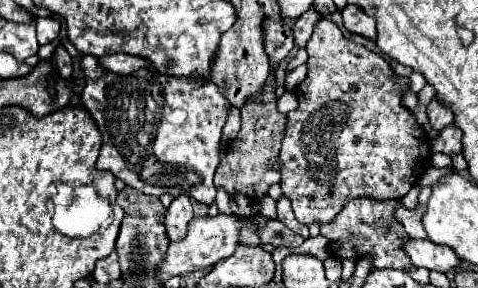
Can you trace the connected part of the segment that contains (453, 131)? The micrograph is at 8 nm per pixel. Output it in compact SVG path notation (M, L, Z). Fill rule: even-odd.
M452 124L450 128L440 132L440 138L432 140L430 148L432 148L432 152L442 152L442 154L448 154L448 156L454 156L454 154L462 152L462 134L460 134L460 130Z

